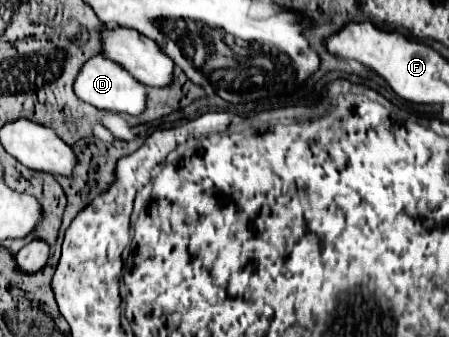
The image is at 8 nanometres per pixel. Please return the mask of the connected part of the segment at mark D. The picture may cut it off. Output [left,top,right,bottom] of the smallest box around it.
[74,55,146,115]

